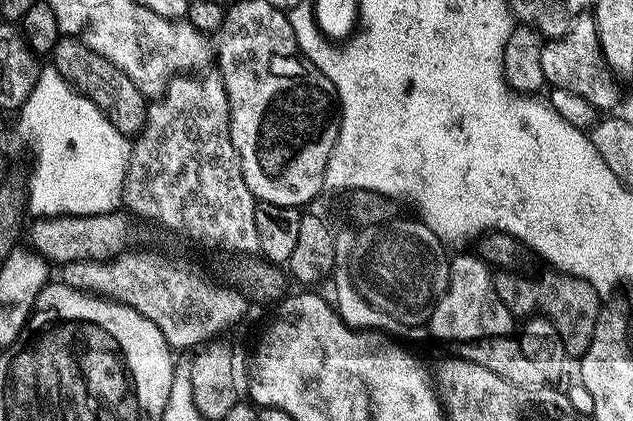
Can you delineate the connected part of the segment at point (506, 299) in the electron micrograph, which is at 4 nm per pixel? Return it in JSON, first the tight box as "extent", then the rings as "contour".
{"extent":[493,270,603,358],"contour":[[[501,270],[494,275],[493,281],[499,298],[509,307],[510,312],[533,312],[538,308],[549,315],[553,323],[552,331],[560,336],[565,355],[579,358],[591,346],[591,334],[595,334],[595,322],[603,311],[603,297],[583,278],[568,276],[565,272],[549,270],[546,276],[537,276],[528,280],[525,276],[516,276],[516,271]]]}

